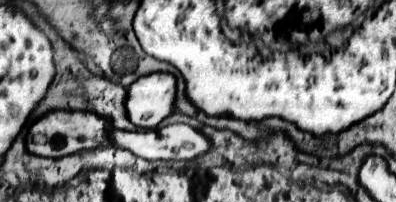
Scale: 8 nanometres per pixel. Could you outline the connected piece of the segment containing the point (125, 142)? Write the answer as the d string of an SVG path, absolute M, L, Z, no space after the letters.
M168 125L168 127L156 127L156 129L148 129L148 131L118 131L118 129L110 129L108 131L108 139L114 147L118 149L128 149L134 155L142 157L142 159L192 159L202 155L208 147L210 141L196 129L192 129L190 125Z

